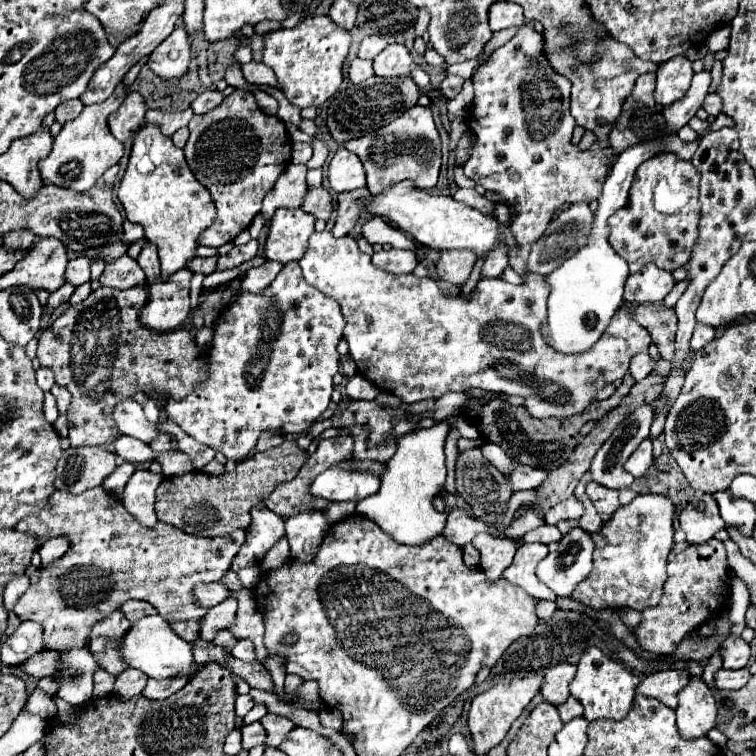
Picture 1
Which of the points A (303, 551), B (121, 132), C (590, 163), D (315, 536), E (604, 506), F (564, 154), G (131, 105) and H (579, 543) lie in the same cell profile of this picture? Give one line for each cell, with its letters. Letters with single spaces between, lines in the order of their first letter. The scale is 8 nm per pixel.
A D
B G
C F
E
H

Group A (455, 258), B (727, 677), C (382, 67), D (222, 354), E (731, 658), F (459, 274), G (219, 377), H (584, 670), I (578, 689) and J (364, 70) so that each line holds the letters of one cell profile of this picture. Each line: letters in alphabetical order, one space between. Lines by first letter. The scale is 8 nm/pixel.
A F
B
C
D G
E
H I
J

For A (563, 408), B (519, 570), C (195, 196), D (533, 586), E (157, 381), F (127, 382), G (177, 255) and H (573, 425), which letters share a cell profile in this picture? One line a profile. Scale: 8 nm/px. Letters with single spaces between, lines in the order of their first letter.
A
B D
C G
E F
H

